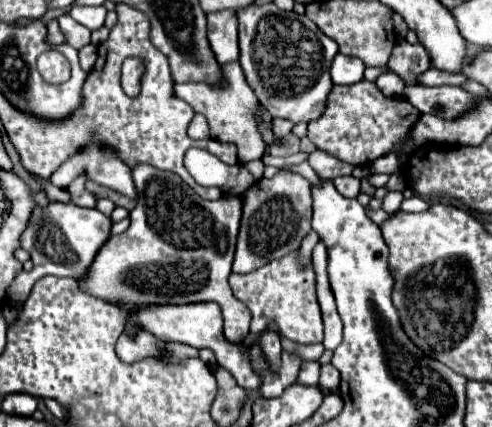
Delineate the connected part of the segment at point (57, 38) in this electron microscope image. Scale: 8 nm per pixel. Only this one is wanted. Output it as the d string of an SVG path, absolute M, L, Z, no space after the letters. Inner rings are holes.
M51 18L51 20L47 22L47 28L49 28L49 40L51 40L53 44L65 44L65 42L67 42L65 36L63 36L63 32L61 32L61 28L59 28L57 18Z

